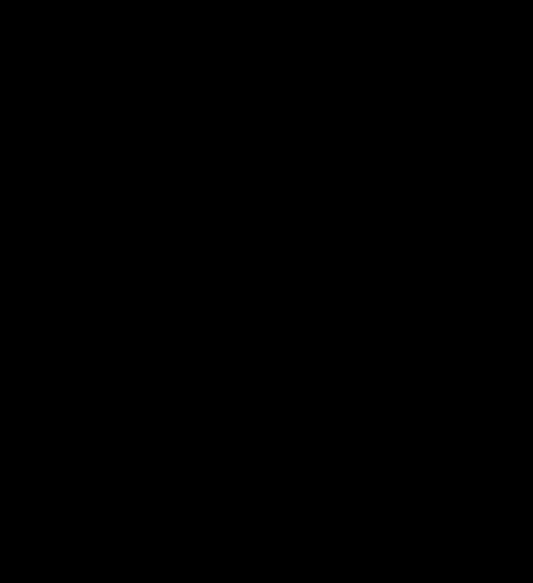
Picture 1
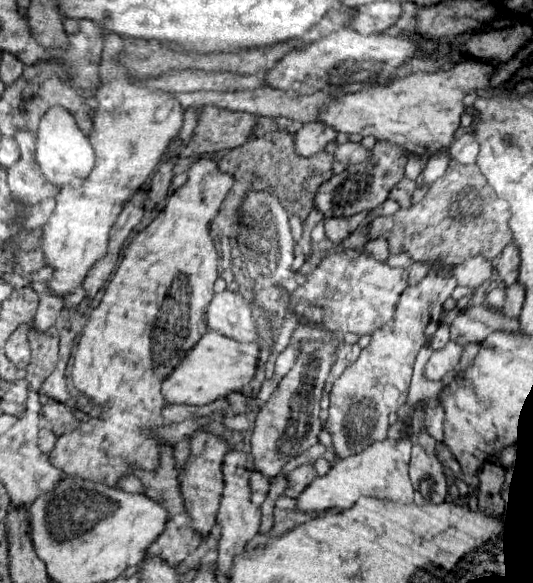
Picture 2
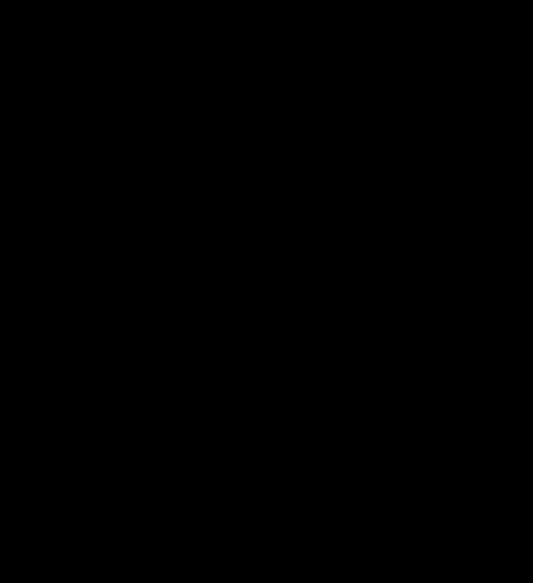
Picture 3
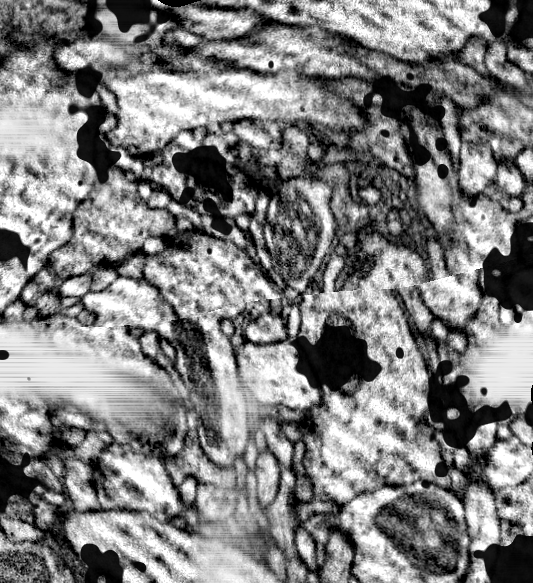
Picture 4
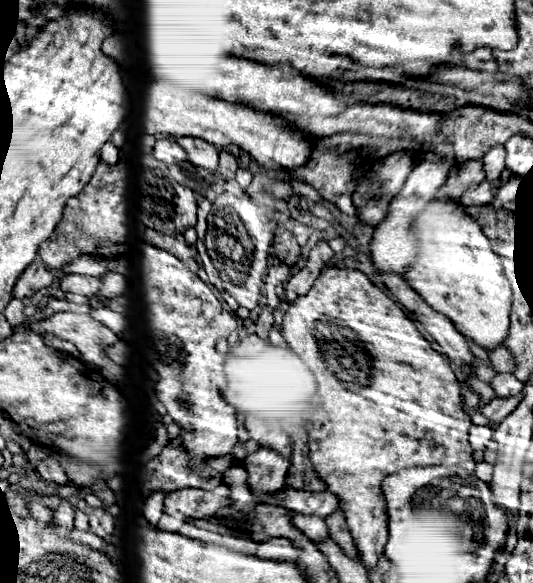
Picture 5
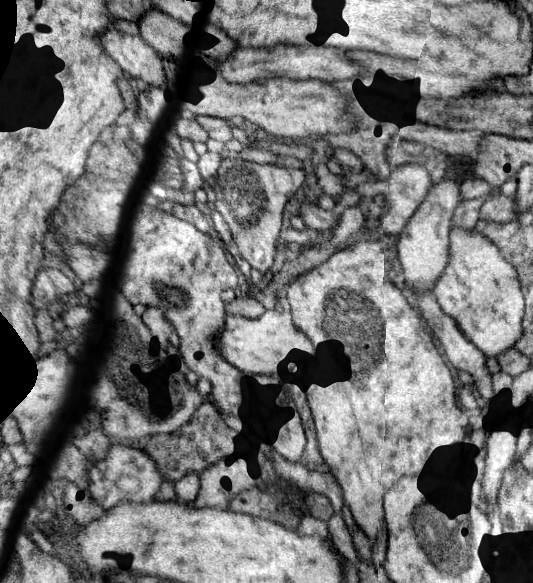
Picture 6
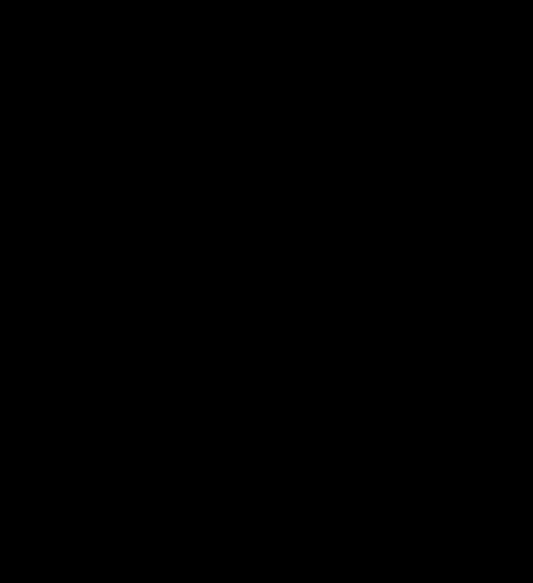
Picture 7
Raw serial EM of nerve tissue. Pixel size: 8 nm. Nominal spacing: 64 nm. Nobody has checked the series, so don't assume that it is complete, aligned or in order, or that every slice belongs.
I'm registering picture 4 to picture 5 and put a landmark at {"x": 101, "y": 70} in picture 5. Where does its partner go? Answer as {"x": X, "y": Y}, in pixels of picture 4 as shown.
{"x": 67, "y": 83}

